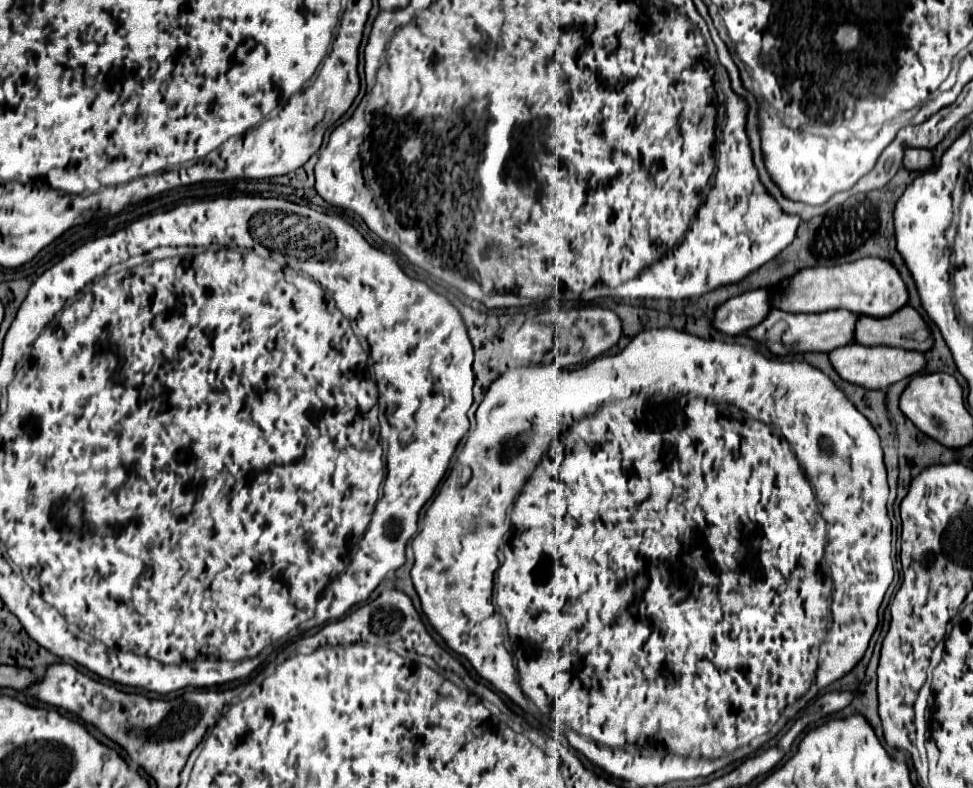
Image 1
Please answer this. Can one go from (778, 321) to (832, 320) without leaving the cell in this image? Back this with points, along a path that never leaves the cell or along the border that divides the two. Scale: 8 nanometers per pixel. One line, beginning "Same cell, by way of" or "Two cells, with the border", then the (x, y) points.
Same cell, by way of (792, 321)

